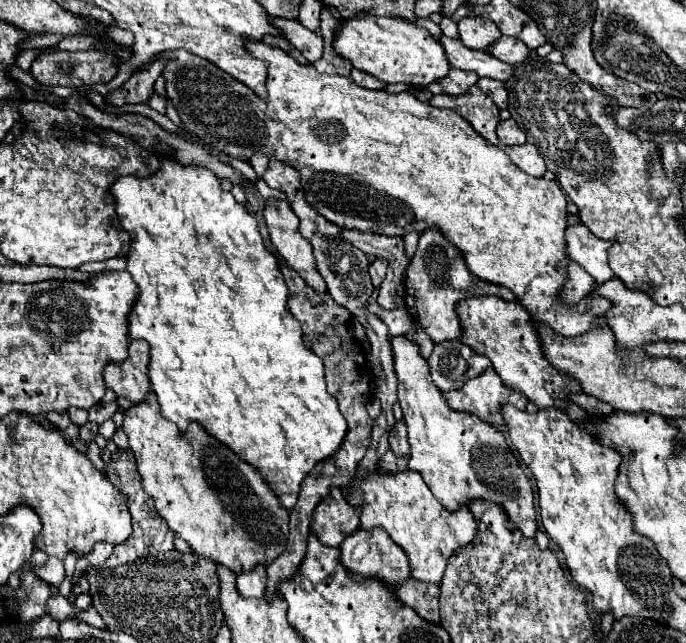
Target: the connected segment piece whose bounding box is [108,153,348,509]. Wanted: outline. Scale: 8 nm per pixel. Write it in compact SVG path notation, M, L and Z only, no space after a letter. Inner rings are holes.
M170 153L166 157L160 157L160 169L154 171L152 175L118 177L110 185L108 193L112 193L112 197L116 201L116 215L118 215L122 229L132 237L132 245L126 255L126 271L132 275L134 283L140 289L138 299L128 317L128 333L132 339L146 339L150 345L148 377L150 377L150 385L152 385L154 393L158 395L162 415L166 419L174 421L182 431L186 431L186 427L192 421L198 421L200 425L204 425L204 429L210 435L214 435L224 445L232 447L240 459L250 461L250 465L262 473L262 477L268 481L270 489L280 497L282 505L286 509L292 509L298 499L302 479L312 471L312 467L318 461L328 459L330 455L334 455L338 451L348 427L346 427L346 419L338 411L336 399L326 391L324 367L322 367L320 357L316 357L312 351L306 349L306 345L302 341L300 323L288 313L288 303L286 303L288 289L284 285L284 277L278 269L276 257L264 247L264 241L258 233L256 219L246 211L244 205L240 205L232 197L232 193L222 191L220 181L216 179L216 175L210 169L206 169L202 165L182 165L174 157L170 157Z

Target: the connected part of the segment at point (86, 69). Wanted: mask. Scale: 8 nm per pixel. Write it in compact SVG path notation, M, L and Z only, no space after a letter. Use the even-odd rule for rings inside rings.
M54 51L42 53L30 67L32 77L40 85L64 85L64 87L94 87L108 83L116 77L118 67L100 57L96 51Z

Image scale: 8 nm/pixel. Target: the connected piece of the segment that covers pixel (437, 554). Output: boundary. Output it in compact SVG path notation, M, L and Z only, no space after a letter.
M374 469L366 473L366 477L360 483L352 487L348 485L342 491L348 503L362 507L360 515L362 527L386 529L388 535L406 551L410 559L412 577L426 583L440 583L448 557L456 549L464 547L464 543L472 541L472 537L476 535L476 521L472 513L464 507L456 511L444 507L424 485L424 479L416 471L404 471L392 475Z

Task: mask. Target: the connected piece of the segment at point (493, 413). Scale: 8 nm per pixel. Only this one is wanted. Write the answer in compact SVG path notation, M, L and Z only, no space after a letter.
M492 367L486 369L480 377L468 381L462 389L448 391L444 395L452 409L472 413L490 425L502 425L500 405L512 403L524 411L528 403L522 395L508 389Z

